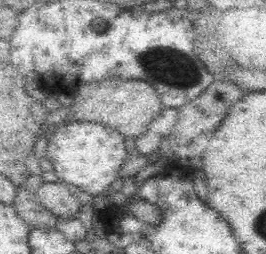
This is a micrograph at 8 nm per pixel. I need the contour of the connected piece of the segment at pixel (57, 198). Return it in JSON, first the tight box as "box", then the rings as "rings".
{"box":[35,182,83,219],"rings":[[[62,182],[43,183],[35,192],[39,202],[61,219],[73,219],[83,205]]]}

